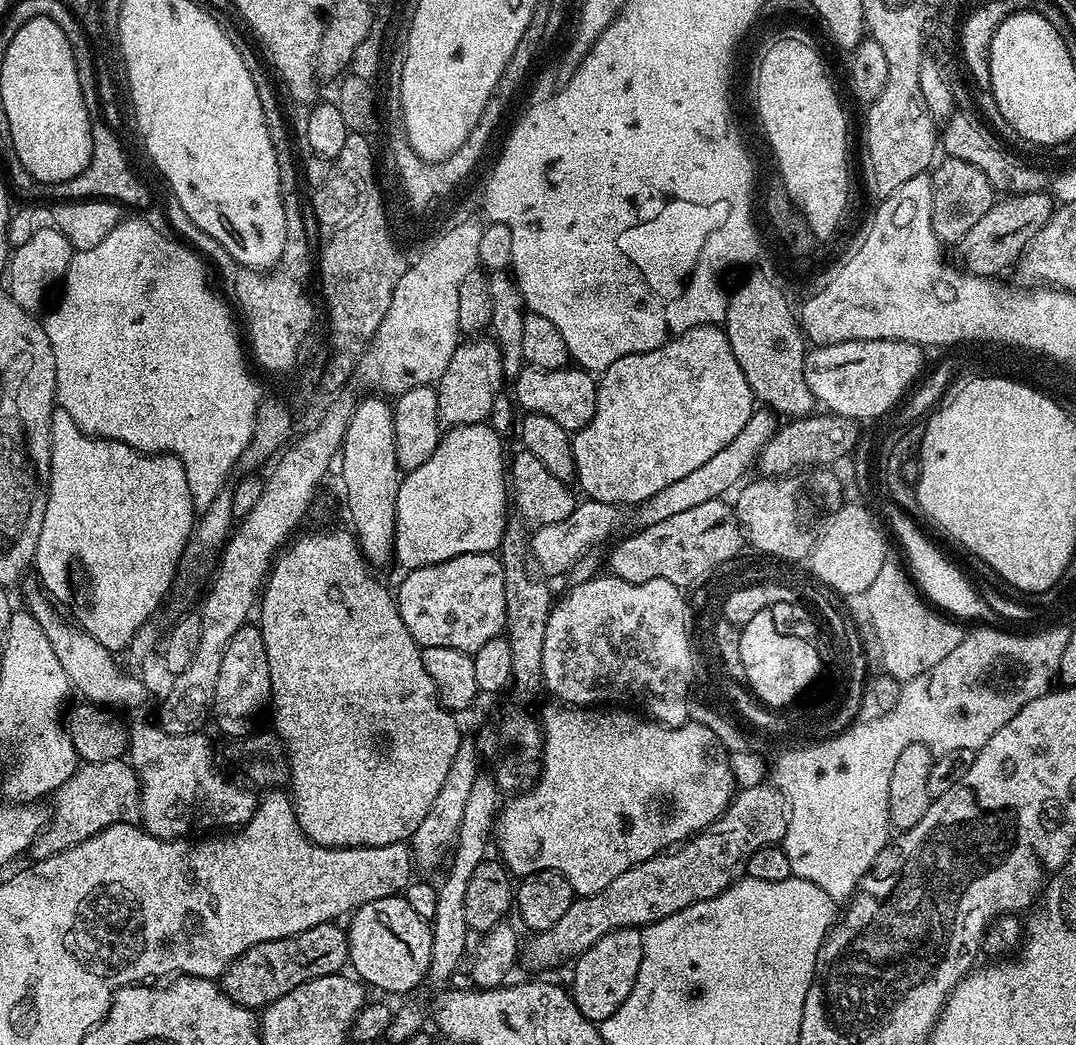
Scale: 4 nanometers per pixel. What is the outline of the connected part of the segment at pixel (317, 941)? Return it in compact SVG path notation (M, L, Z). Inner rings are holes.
M329 922L314 926L302 934L250 946L250 950L242 953L224 971L222 987L224 995L243 1008L262 1010L267 1004L278 1002L282 994L290 994L294 986L302 986L302 982L310 982L314 978L335 976L343 969L340 967L347 964L348 933L339 923Z

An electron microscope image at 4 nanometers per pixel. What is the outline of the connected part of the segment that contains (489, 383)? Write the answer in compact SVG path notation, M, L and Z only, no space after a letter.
M468 338L456 345L450 366L442 373L442 378L434 385L438 398L438 418L445 429L483 424L490 410L494 410L494 398L505 391L506 379L502 366L502 354L492 338Z

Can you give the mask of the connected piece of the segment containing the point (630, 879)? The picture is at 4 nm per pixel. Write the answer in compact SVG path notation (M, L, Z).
M771 783L740 788L728 809L709 828L659 856L650 858L614 878L606 890L589 896L576 896L570 910L550 926L550 930L529 935L518 957L521 965L544 974L547 968L575 961L598 938L619 928L639 928L658 922L678 910L686 910L699 900L709 900L745 875L750 854L779 845L788 833L788 810L783 796Z

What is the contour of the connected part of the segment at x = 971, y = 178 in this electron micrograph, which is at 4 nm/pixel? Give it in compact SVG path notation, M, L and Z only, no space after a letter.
M948 156L941 159L931 169L932 178L932 225L934 234L945 245L955 245L957 240L978 223L978 218L986 214L994 203L994 189L991 182L978 170L978 166L970 166L970 162L962 162L958 158Z

